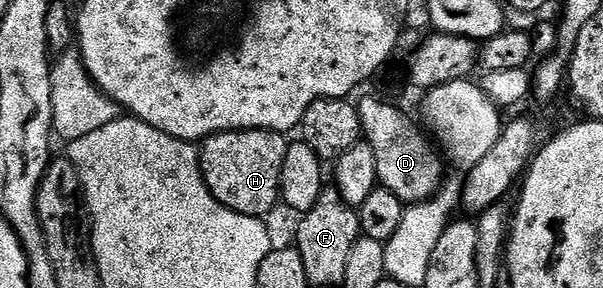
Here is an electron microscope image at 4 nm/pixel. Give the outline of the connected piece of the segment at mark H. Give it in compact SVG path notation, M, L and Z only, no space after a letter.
M248 128L242 132L216 132L214 136L207 136L199 144L201 173L205 185L223 206L244 216L268 217L268 212L281 200L281 171L286 147L287 140L282 133L268 132L262 128Z

